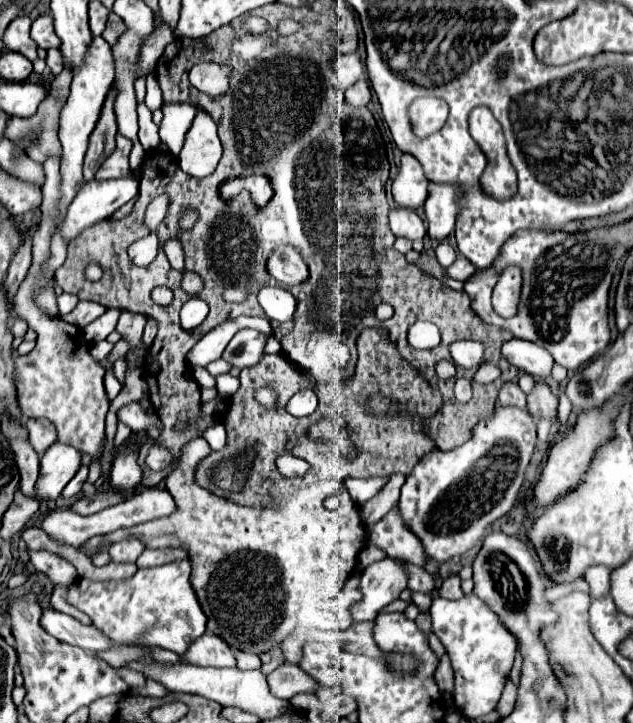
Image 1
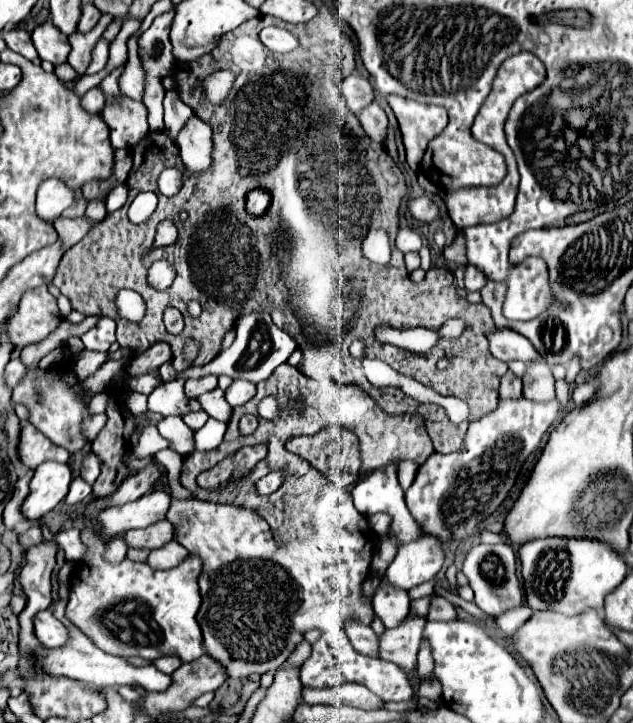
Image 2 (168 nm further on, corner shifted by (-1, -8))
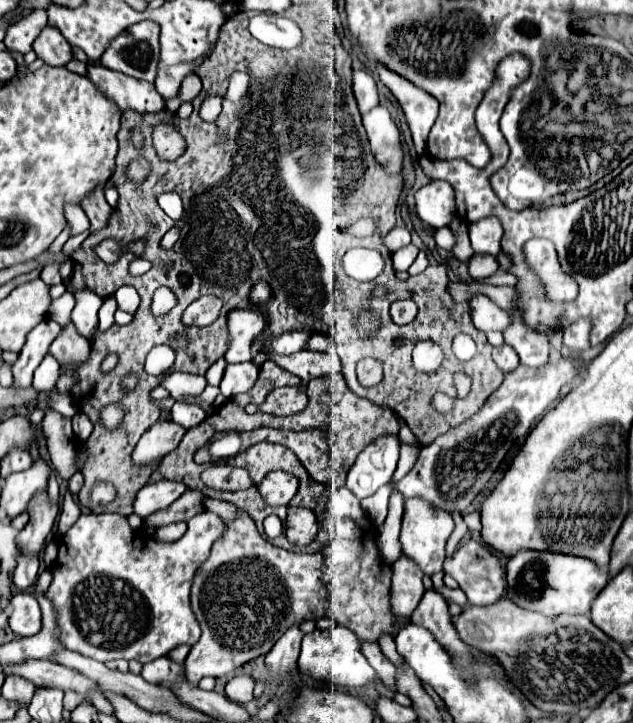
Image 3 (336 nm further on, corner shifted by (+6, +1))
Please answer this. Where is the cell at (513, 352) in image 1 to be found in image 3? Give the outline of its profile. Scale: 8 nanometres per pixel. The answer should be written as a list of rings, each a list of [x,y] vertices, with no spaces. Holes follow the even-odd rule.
[[[485,295],[471,297],[469,303],[471,303],[471,317],[473,317],[477,331],[481,331],[481,333],[489,333],[489,331],[503,333],[511,325],[509,313],[503,311],[501,307],[497,307]]]

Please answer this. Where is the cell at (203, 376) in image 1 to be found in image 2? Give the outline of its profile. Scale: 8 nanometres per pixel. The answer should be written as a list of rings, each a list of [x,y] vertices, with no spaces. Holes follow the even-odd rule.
[[[220,388],[202,394],[198,400],[200,400],[200,404],[204,406],[204,410],[208,412],[208,416],[218,418],[218,420],[222,420],[222,422],[228,422],[228,420],[230,420],[232,406],[226,402],[224,392],[222,392]]]

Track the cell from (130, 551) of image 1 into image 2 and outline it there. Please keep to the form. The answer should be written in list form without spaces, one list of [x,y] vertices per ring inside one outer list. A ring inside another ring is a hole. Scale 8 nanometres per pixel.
[[[168,520],[156,522],[142,530],[130,530],[124,534],[130,548],[150,548],[156,550],[174,538],[174,526]]]

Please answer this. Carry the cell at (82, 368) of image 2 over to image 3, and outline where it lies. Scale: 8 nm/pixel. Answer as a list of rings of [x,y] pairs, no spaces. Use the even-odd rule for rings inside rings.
[[[47,319],[43,323],[39,323],[29,335],[27,335],[27,343],[23,345],[19,359],[13,365],[13,387],[15,389],[27,389],[31,387],[33,381],[33,371],[39,367],[39,363],[43,361],[47,347],[51,345],[51,341],[61,333],[61,325],[57,325],[55,321]]]

